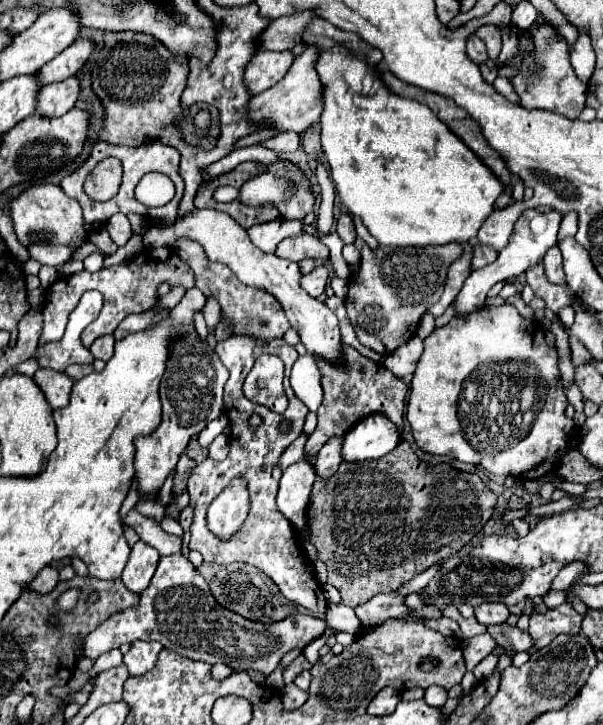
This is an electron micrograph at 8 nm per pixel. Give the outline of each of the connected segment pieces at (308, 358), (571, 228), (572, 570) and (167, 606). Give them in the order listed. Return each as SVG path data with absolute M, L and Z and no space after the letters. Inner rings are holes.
M312 354L300 356L292 366L290 386L294 388L296 396L308 406L308 410L316 412L322 404L322 384L320 384L320 372L316 366L316 358Z
M568 212L564 218L562 218L562 224L560 224L560 232L558 232L558 242L560 240L564 240L566 236L574 236L576 234L576 220L578 220L578 216L576 216L576 212Z
M572 564L566 570L562 570L556 580L552 582L552 590L568 590L568 586L574 584L574 580L578 578L578 574L582 574L582 564Z
M182 554L162 556L152 582L142 592L140 604L136 608L122 610L102 622L84 640L84 656L96 660L100 654L120 648L122 644L132 644L136 640L156 640L164 648L174 650L190 660L204 660L210 664L226 664L236 670L258 670L270 676L276 670L280 658L298 648L304 650L312 640L322 636L326 630L326 620L310 614L292 614L274 624L252 622L240 618L236 612L222 608L210 594L208 584L200 572Z

